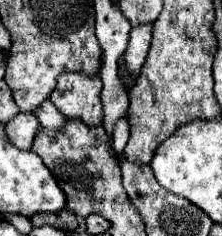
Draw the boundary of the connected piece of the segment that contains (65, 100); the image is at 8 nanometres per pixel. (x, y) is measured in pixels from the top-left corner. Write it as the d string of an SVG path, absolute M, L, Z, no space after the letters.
M62 73L56 81L56 89L50 95L56 109L66 117L82 119L84 123L90 123L90 127L98 127L102 123L100 75Z

